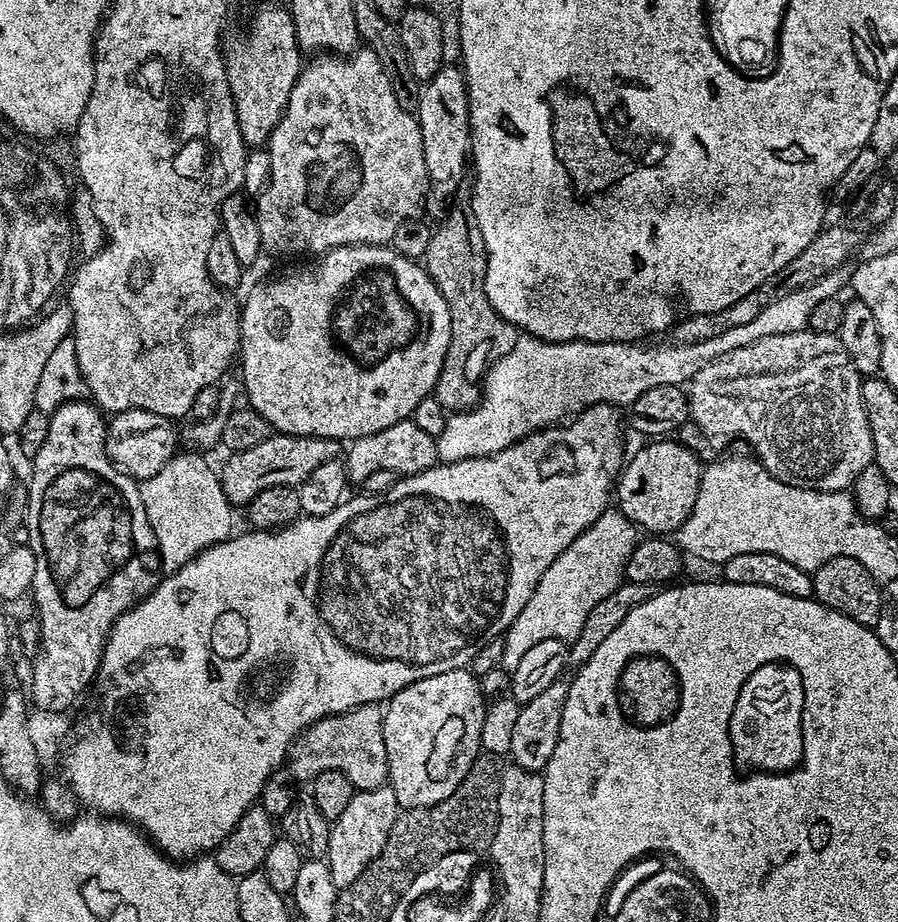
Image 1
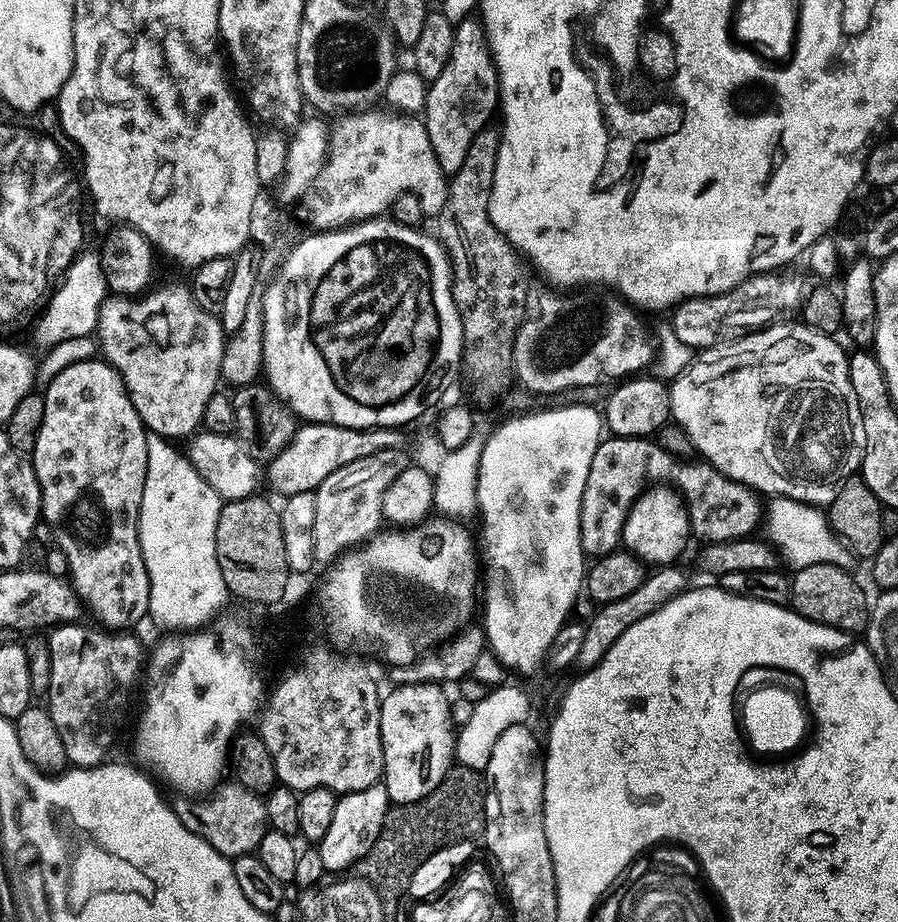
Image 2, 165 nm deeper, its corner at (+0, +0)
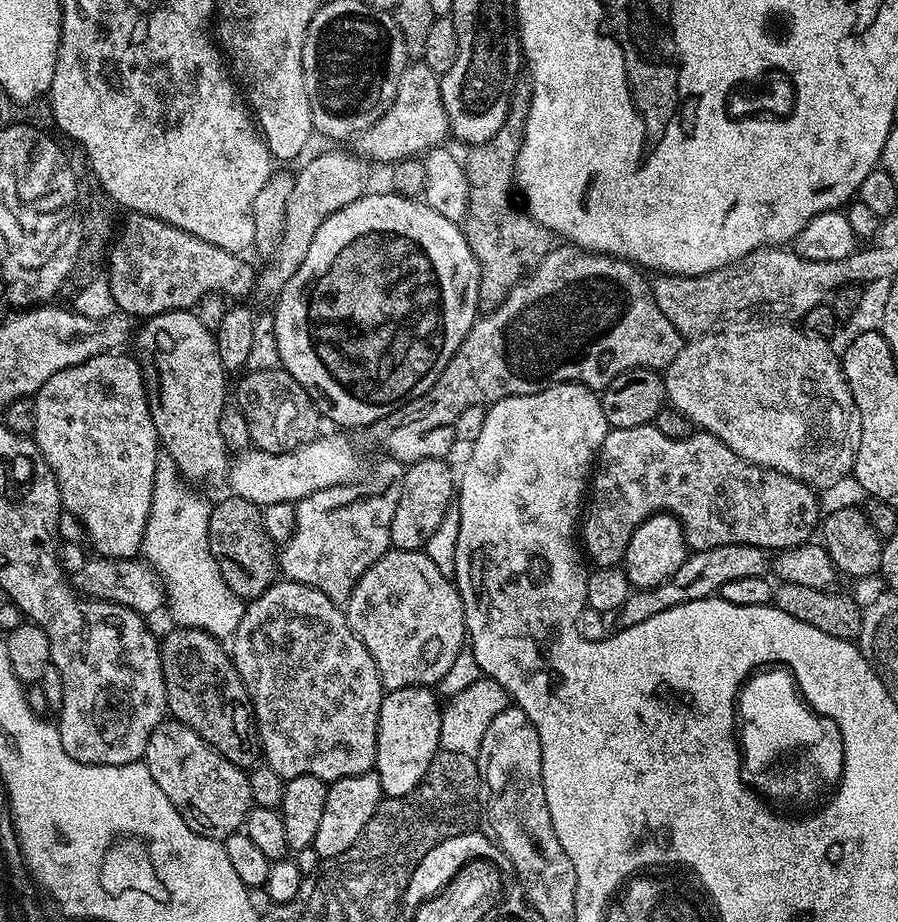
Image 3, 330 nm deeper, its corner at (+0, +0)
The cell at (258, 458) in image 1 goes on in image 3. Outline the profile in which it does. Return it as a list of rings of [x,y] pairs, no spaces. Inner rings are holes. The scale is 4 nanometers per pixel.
[[[575,246],[564,247],[568,248],[553,247],[552,251],[544,255],[539,266],[533,272],[529,272],[518,286],[514,286],[514,290],[508,292],[508,297],[501,304],[495,305],[489,311],[492,312],[489,316],[481,315],[477,319],[476,323],[472,325],[472,329],[466,334],[466,338],[458,346],[458,350],[450,358],[450,362],[446,362],[446,370],[442,370],[438,382],[434,382],[434,386],[430,386],[430,390],[426,394],[406,402],[398,410],[394,410],[390,414],[383,416],[381,420],[375,420],[373,424],[367,425],[366,433],[368,432],[369,438],[384,451],[384,454],[387,454],[391,459],[400,461],[405,466],[414,462],[422,462],[426,458],[442,460],[449,455],[447,452],[451,450],[452,444],[455,445],[457,443],[455,426],[459,416],[464,410],[472,406],[491,406],[498,400],[505,400],[508,396],[534,394],[535,392],[546,390],[554,384],[577,383],[593,390],[603,390],[611,380],[618,378],[618,374],[622,374],[631,368],[650,368],[653,370],[667,368],[671,360],[680,353],[682,337],[679,330],[670,322],[670,318],[666,318],[666,314],[662,314],[662,310],[658,310],[645,273],[637,265],[629,264],[627,260],[618,260],[615,256],[588,252],[584,248],[577,248]]]

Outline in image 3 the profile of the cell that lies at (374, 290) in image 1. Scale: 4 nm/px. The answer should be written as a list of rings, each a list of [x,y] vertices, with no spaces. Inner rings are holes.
[[[369,191],[356,201],[350,202],[344,209],[326,218],[314,240],[310,242],[310,250],[302,266],[286,282],[282,294],[275,301],[276,307],[276,352],[280,355],[279,367],[284,368],[310,394],[321,417],[332,424],[341,424],[344,428],[363,429],[375,420],[381,420],[386,414],[398,410],[406,402],[426,394],[434,382],[446,370],[446,362],[458,350],[458,346],[466,338],[466,334],[478,319],[480,302],[480,267],[464,237],[464,229],[457,221],[438,214],[427,202],[420,198],[399,196],[398,193]]]

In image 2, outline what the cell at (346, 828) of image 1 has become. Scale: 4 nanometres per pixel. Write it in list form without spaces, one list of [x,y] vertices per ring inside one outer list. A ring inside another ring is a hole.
[[[383,783],[370,786],[366,790],[345,792],[337,799],[334,806],[334,819],[330,822],[330,830],[326,830],[326,838],[322,838],[318,842],[325,873],[343,873],[352,865],[357,864],[376,845],[389,807],[388,792]]]

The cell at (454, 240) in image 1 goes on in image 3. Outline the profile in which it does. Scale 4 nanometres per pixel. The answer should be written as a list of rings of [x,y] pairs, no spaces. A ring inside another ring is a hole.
[[[514,102],[508,107],[506,122],[502,122],[498,134],[486,142],[471,145],[467,149],[468,157],[465,155],[462,160],[468,179],[468,216],[462,227],[466,242],[480,267],[480,302],[484,306],[501,304],[508,297],[508,292],[514,290],[514,286],[518,286],[529,272],[533,272],[544,255],[554,247],[553,233],[528,215],[514,199],[516,159],[522,146],[527,117],[527,103]]]

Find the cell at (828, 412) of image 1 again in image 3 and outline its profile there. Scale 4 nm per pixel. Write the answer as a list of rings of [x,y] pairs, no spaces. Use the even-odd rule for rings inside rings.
[[[768,322],[765,328],[745,327],[743,330],[729,330],[727,332],[714,332],[710,336],[698,336],[689,339],[681,347],[680,353],[671,360],[667,368],[663,369],[664,395],[667,403],[677,408],[686,418],[693,421],[697,429],[714,434],[734,454],[738,454],[744,460],[757,464],[763,468],[773,468],[787,476],[793,476],[809,484],[817,490],[832,488],[844,475],[851,473],[856,467],[856,451],[860,445],[860,415],[858,406],[852,397],[850,386],[844,377],[841,357],[836,356],[831,350],[829,341],[823,336],[817,336],[800,326],[791,323]]]

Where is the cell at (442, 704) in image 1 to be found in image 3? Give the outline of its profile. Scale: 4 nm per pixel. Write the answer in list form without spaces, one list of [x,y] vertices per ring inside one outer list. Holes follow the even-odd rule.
[[[431,687],[399,688],[385,695],[378,714],[378,742],[376,743],[375,771],[380,775],[380,790],[385,797],[410,794],[422,781],[430,762],[441,751],[440,714],[441,701]]]

